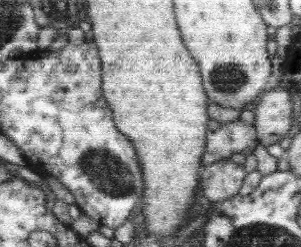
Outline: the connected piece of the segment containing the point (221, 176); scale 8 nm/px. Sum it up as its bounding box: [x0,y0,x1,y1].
[201,159,245,203]

